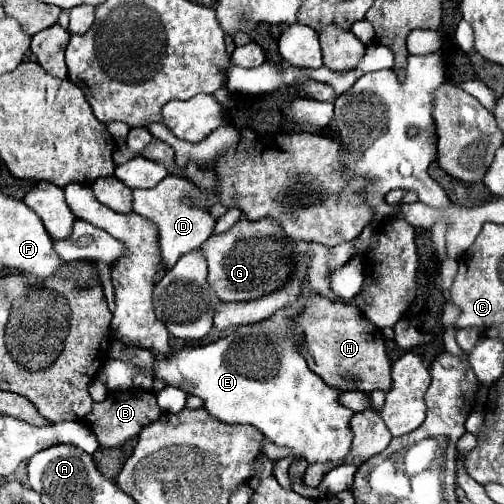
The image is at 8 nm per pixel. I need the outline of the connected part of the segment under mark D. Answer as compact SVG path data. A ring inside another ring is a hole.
M169 174L165 180L161 180L155 188L135 188L133 190L133 212L141 214L143 218L151 220L159 228L159 248L161 248L161 264L163 270L171 270L175 262L191 252L197 250L215 230L217 220L211 216L211 212L203 206L191 204L191 194L193 194L193 182L185 176Z

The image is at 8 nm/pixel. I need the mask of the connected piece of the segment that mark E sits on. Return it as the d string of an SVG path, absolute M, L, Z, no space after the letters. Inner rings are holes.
M287 306L259 324L239 326L229 338L171 352L171 356L155 360L153 374L169 386L177 386L203 398L205 408L221 422L253 424L271 442L289 448L291 456L341 466L351 452L353 432L349 422L355 412L339 402L339 388L327 386L313 370L309 370L307 360L299 352L299 346L305 342L301 326L295 324L299 314L301 310Z

